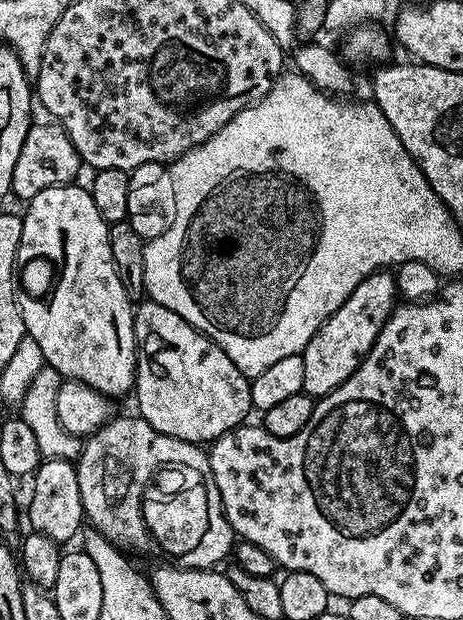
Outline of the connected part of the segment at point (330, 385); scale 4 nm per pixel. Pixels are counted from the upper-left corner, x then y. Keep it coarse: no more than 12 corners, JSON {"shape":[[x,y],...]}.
{"shape":[[392,272],[367,275],[315,331],[303,390],[335,391],[398,304]]}

